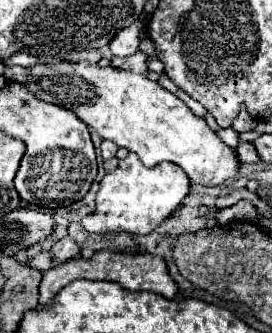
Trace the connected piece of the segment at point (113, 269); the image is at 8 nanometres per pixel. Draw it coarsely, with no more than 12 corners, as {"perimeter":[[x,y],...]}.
{"perimeter":[[98,251],[48,269],[46,305],[74,279],[116,281],[174,299],[166,261],[150,253]]}

